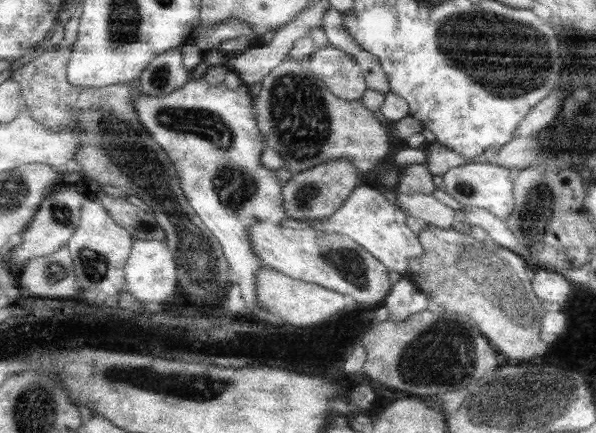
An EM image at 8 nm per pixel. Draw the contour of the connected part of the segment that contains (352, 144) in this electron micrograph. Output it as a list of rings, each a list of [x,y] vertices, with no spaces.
[[[293,59],[279,64],[262,79],[261,90],[254,97],[253,109],[255,109],[257,127],[263,133],[262,145],[275,149],[285,161],[284,168],[293,174],[315,165],[329,163],[333,159],[347,159],[356,165],[355,171],[363,178],[389,162],[387,158],[391,155],[389,135],[385,125],[373,116],[373,112],[365,109],[359,100],[349,101],[333,95],[319,76],[303,63]]]

